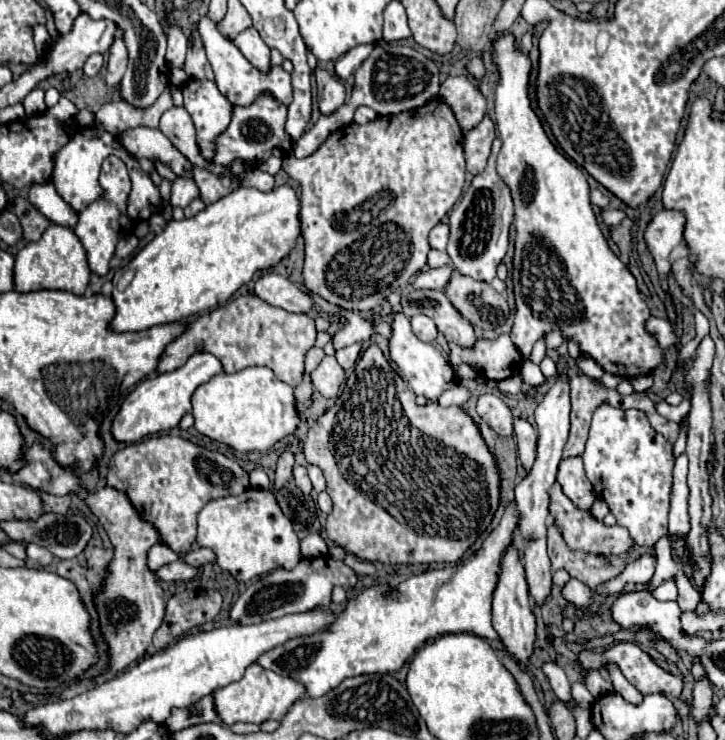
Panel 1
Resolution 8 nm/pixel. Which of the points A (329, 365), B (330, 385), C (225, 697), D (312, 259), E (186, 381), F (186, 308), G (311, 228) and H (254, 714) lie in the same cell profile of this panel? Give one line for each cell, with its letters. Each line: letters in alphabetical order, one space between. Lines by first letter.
A B
C H
D G
E
F

